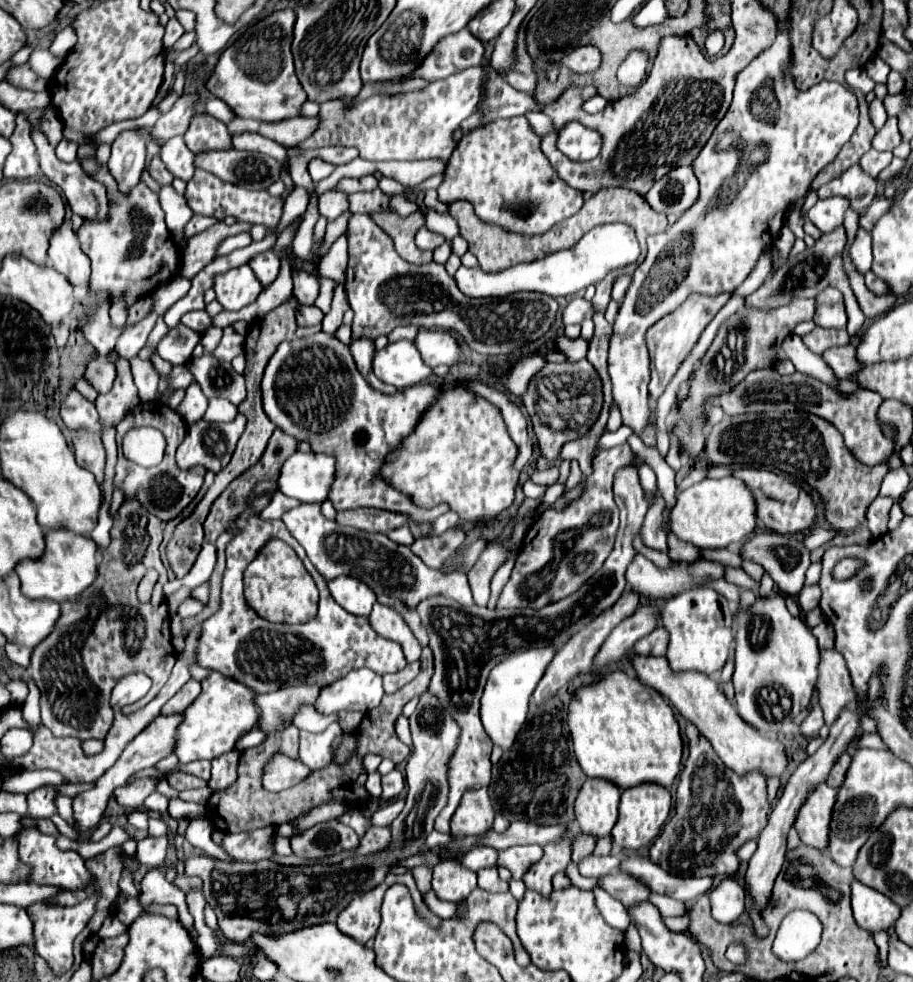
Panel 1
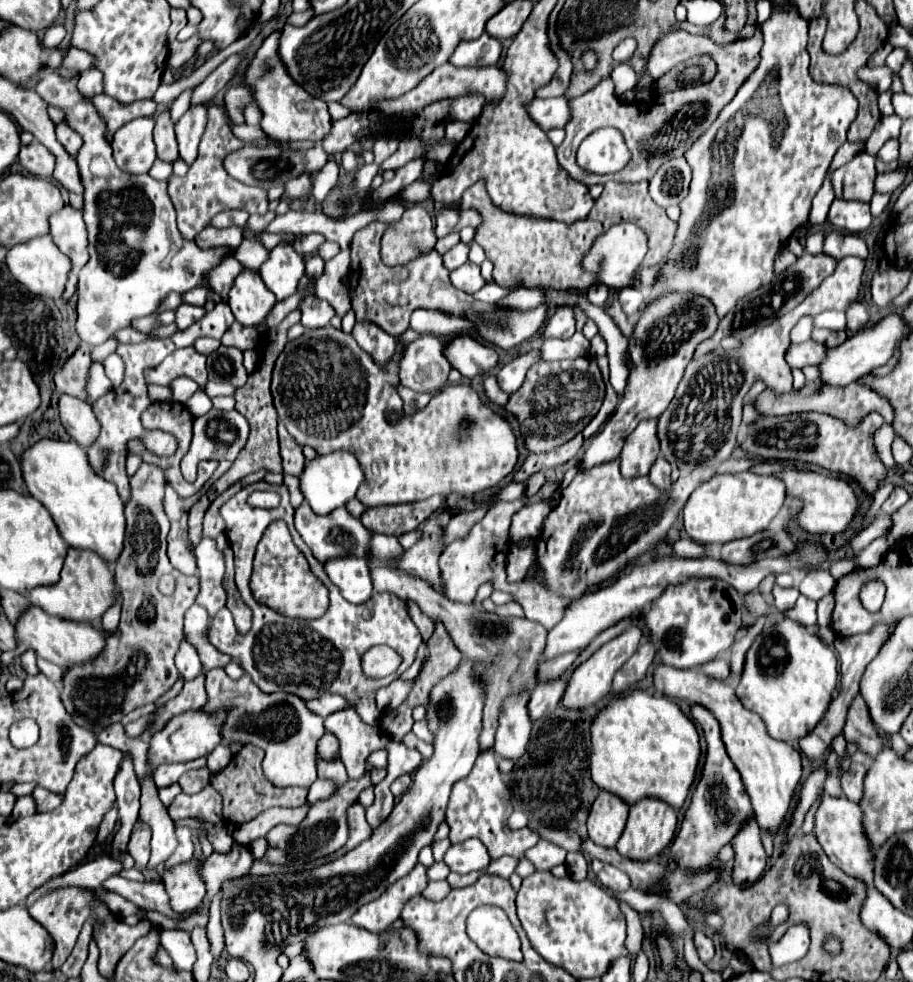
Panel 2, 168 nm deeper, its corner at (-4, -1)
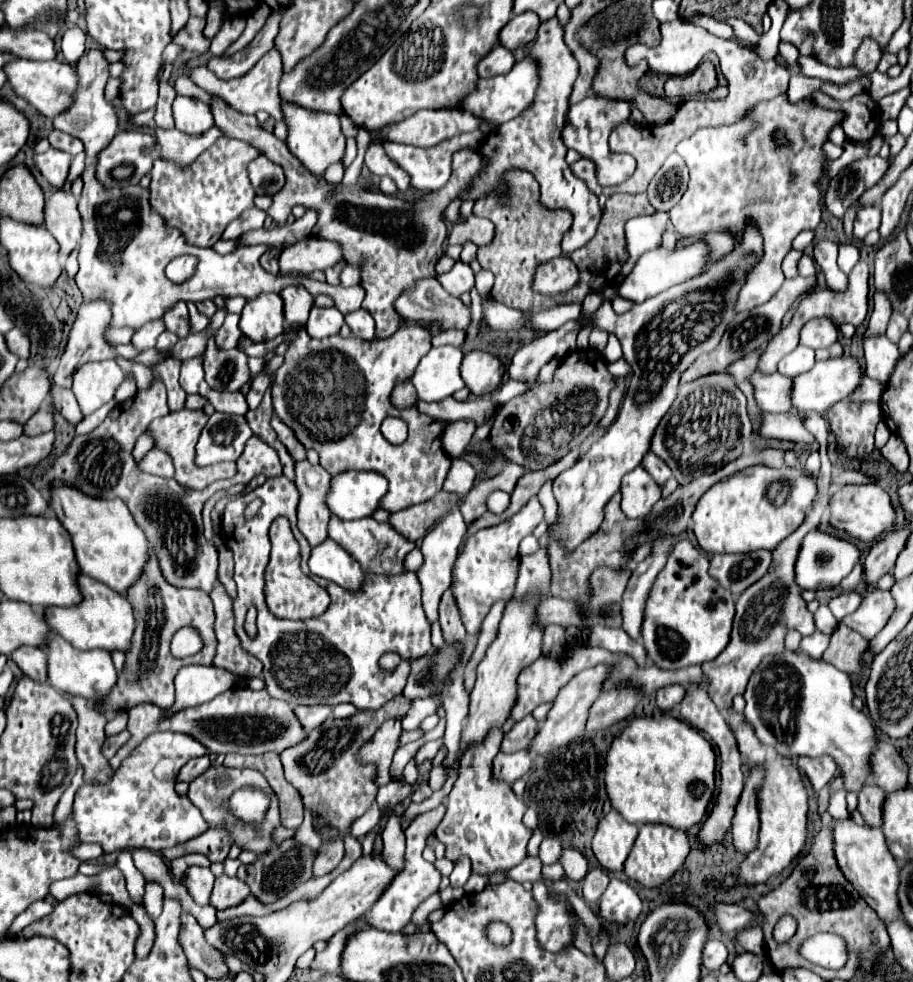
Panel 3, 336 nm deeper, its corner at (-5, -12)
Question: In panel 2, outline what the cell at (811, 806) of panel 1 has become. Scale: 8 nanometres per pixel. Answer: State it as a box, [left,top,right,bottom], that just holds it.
[815,796,875,888]

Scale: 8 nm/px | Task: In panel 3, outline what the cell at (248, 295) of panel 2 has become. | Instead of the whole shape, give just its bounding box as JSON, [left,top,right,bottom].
[238,293,284,341]

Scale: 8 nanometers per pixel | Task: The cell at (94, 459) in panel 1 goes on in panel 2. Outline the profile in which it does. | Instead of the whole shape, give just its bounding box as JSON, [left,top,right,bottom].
[59,394,99,448]

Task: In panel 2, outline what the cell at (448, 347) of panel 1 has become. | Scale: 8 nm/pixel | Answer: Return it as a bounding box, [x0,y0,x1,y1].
[447,334,499,378]

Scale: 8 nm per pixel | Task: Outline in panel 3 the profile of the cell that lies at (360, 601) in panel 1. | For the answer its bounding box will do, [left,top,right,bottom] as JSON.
[308,539,364,593]

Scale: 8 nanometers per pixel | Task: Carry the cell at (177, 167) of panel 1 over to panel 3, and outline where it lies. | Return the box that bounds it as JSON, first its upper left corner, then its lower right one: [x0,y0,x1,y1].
[174,95,214,135]

